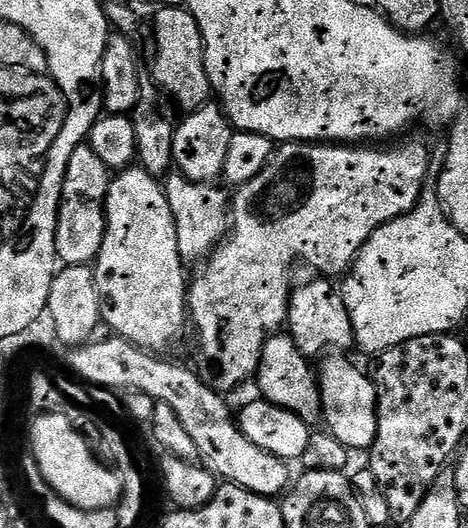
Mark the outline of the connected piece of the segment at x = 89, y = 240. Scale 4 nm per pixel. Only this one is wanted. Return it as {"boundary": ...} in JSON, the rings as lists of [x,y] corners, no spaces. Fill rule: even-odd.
{"boundary":[[[85,144],[74,148],[74,156],[70,156],[70,164],[66,168],[66,180],[62,184],[62,200],[60,219],[56,225],[56,257],[65,267],[91,263],[100,254],[102,240],[106,232],[106,216],[104,201],[108,199],[108,183],[110,171],[108,166],[98,158],[98,152]]]}

